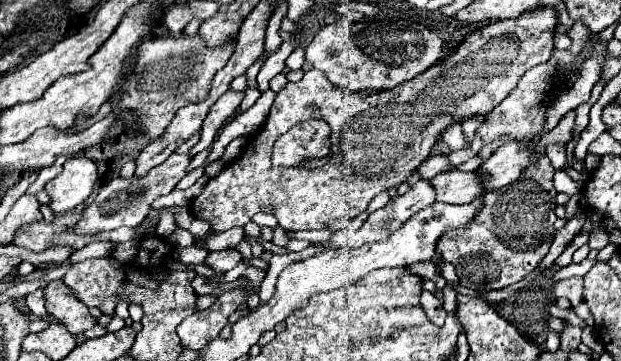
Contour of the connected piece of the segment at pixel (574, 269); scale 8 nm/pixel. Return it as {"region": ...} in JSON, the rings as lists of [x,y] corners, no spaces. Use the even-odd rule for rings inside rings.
{"region":[[[586,258],[579,264],[571,263],[570,265],[559,269],[552,277],[552,280],[554,281],[554,283],[556,283],[558,282],[558,280],[563,280],[574,276],[583,277],[592,268],[592,266],[594,266],[596,262],[597,259]]]}

